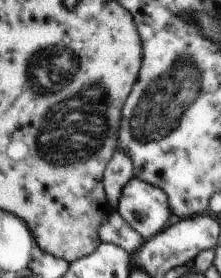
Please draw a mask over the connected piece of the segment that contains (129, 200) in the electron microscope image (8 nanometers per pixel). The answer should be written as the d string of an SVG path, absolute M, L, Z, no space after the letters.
M135 176L123 188L116 210L145 241L161 232L172 215L165 192Z

